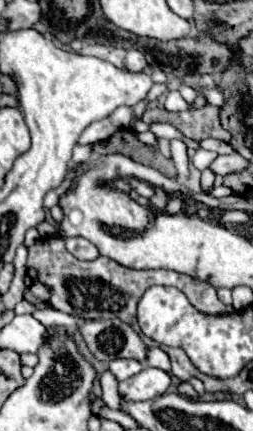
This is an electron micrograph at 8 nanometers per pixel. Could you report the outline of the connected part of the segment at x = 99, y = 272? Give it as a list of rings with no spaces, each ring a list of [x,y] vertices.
[[[43,237],[39,239],[33,247],[29,247],[29,259],[27,267],[33,267],[39,271],[39,279],[47,283],[53,289],[51,295],[51,305],[63,313],[75,315],[75,317],[85,317],[85,319],[121,319],[129,323],[145,341],[147,347],[155,347],[155,341],[149,341],[137,325],[137,303],[141,295],[151,287],[151,285],[171,285],[177,287],[187,295],[191,305],[203,313],[211,315],[221,315],[221,313],[231,313],[233,307],[223,305],[217,299],[215,287],[209,283],[197,281],[189,275],[177,273],[177,271],[167,271],[167,269],[155,269],[155,271],[137,271],[119,265],[117,261],[109,257],[97,257],[93,261],[79,261],[65,249],[65,239],[63,237]]]

